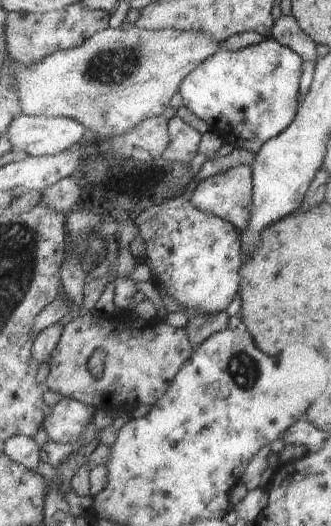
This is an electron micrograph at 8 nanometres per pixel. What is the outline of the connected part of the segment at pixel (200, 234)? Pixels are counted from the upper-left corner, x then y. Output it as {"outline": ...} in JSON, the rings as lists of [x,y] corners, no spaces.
{"outline":[[[183,196],[147,209],[135,224],[146,245],[146,257],[139,262],[145,262],[150,268],[151,280],[159,294],[168,295],[181,307],[195,309],[199,313],[220,313],[233,303],[240,293],[243,281],[240,272],[244,262],[241,261],[240,233],[229,221],[200,211],[192,204],[191,198]]]}

